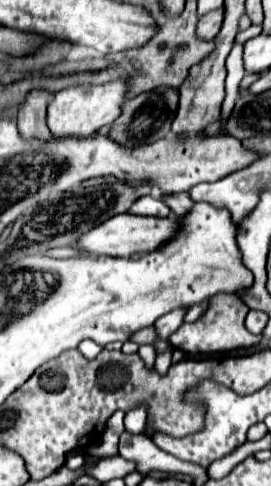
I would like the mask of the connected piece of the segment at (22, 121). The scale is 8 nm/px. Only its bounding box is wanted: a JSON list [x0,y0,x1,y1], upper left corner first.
[18,90,52,138]

